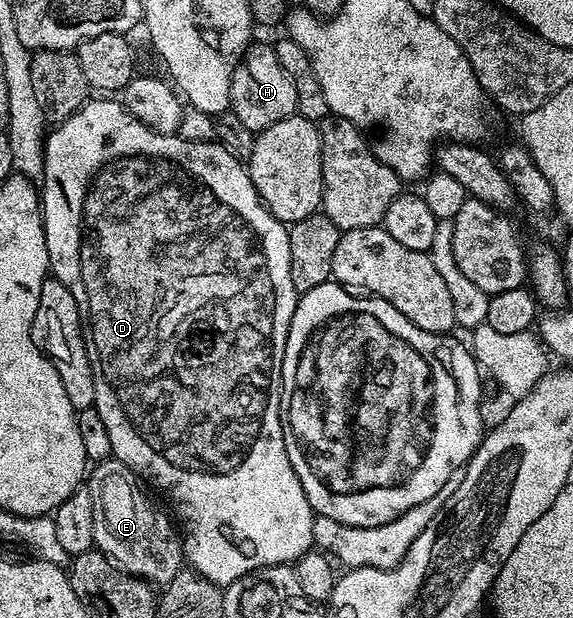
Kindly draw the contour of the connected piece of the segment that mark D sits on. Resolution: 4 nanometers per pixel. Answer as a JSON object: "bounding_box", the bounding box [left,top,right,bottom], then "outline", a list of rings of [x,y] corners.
{"bounding_box":[39,98,315,586],"outline":[[[90,98],[85,101],[84,106],[75,114],[71,114],[65,120],[56,125],[57,128],[44,137],[45,152],[45,180],[39,185],[39,199],[41,201],[41,218],[45,221],[45,241],[47,242],[47,254],[49,255],[49,266],[52,275],[71,294],[75,294],[75,302],[83,305],[83,327],[85,330],[85,349],[91,362],[91,370],[95,374],[95,402],[99,418],[103,418],[103,426],[107,426],[107,438],[111,438],[112,459],[123,462],[142,481],[154,484],[161,492],[166,492],[171,499],[177,503],[181,516],[185,519],[185,532],[183,530],[184,559],[188,567],[197,572],[203,578],[207,578],[212,584],[227,586],[231,582],[241,580],[248,572],[255,572],[259,568],[270,568],[272,564],[292,565],[305,552],[314,547],[313,543],[313,517],[315,515],[312,506],[307,502],[307,494],[287,458],[287,446],[283,438],[283,426],[281,425],[281,367],[283,366],[283,354],[287,334],[291,326],[293,312],[297,308],[299,294],[295,286],[291,286],[291,246],[289,245],[289,230],[286,225],[280,224],[275,217],[265,209],[261,196],[255,190],[255,186],[249,177],[249,169],[244,163],[241,164],[218,142],[191,142],[184,140],[182,136],[164,136],[155,130],[151,130],[146,124],[140,124],[126,109],[120,99],[117,98]]]}

